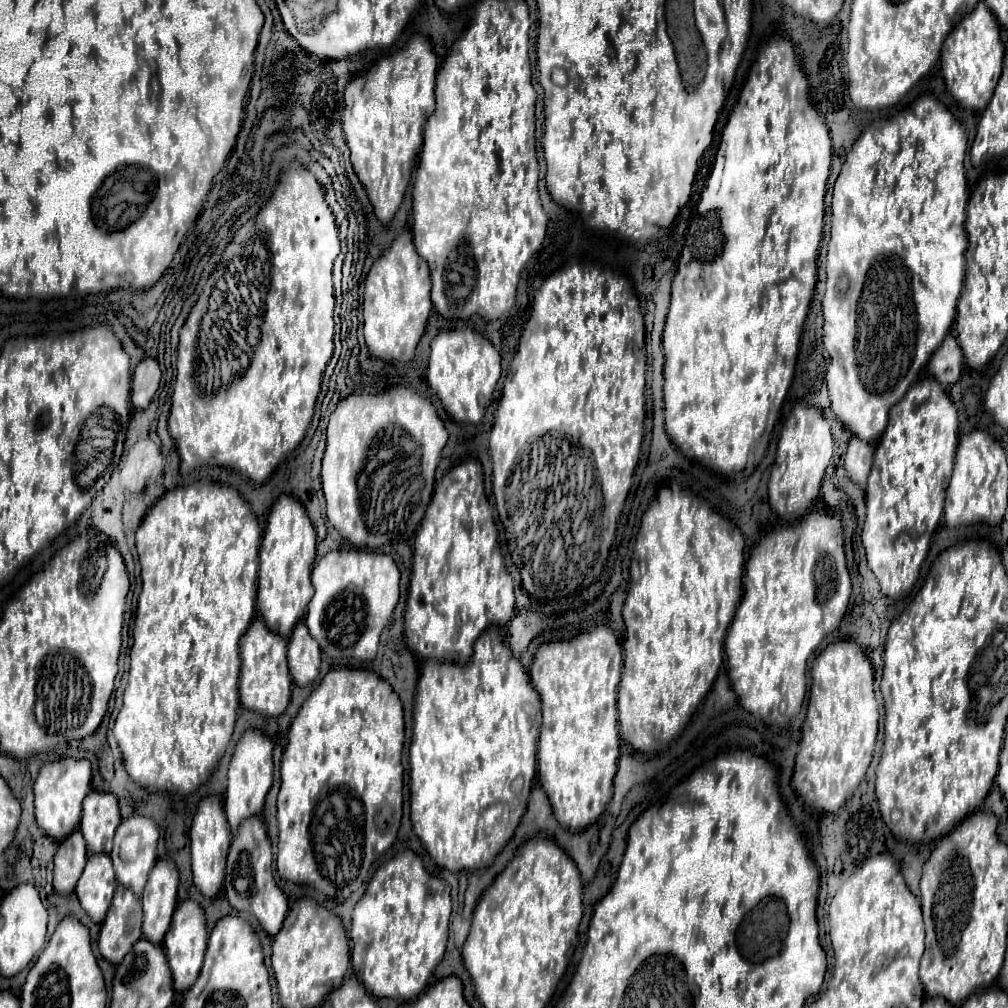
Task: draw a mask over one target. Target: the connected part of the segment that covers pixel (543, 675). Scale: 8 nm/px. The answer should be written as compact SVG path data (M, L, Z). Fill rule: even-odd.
M607 624L569 640L541 644L529 676L543 704L539 736L539 784L545 788L555 818L569 830L583 830L605 810L613 794L621 734L617 726L617 684L621 680L621 644Z

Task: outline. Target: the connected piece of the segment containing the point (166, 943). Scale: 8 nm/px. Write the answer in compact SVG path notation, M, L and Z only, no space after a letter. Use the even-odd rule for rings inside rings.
M183 900L177 904L169 932L165 934L163 940L163 948L169 960L169 968L173 974L173 982L175 982L175 990L183 992L191 986L191 982L195 982L195 978L199 976L199 970L203 966L203 956L207 950L207 938L209 938L209 930L207 930L207 920L205 920L205 912L203 908L195 902L195 900Z

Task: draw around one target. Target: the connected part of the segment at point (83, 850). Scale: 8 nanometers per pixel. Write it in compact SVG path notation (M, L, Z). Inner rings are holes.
M73 830L57 848L55 854L55 880L53 888L63 894L71 894L87 862L87 846L83 834Z

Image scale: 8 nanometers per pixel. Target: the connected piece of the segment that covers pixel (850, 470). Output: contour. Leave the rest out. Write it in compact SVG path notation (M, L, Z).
M851 436L845 454L845 470L851 476L851 480L857 482L861 488L865 488L873 454L875 454L875 446L871 442L863 442L861 438Z

